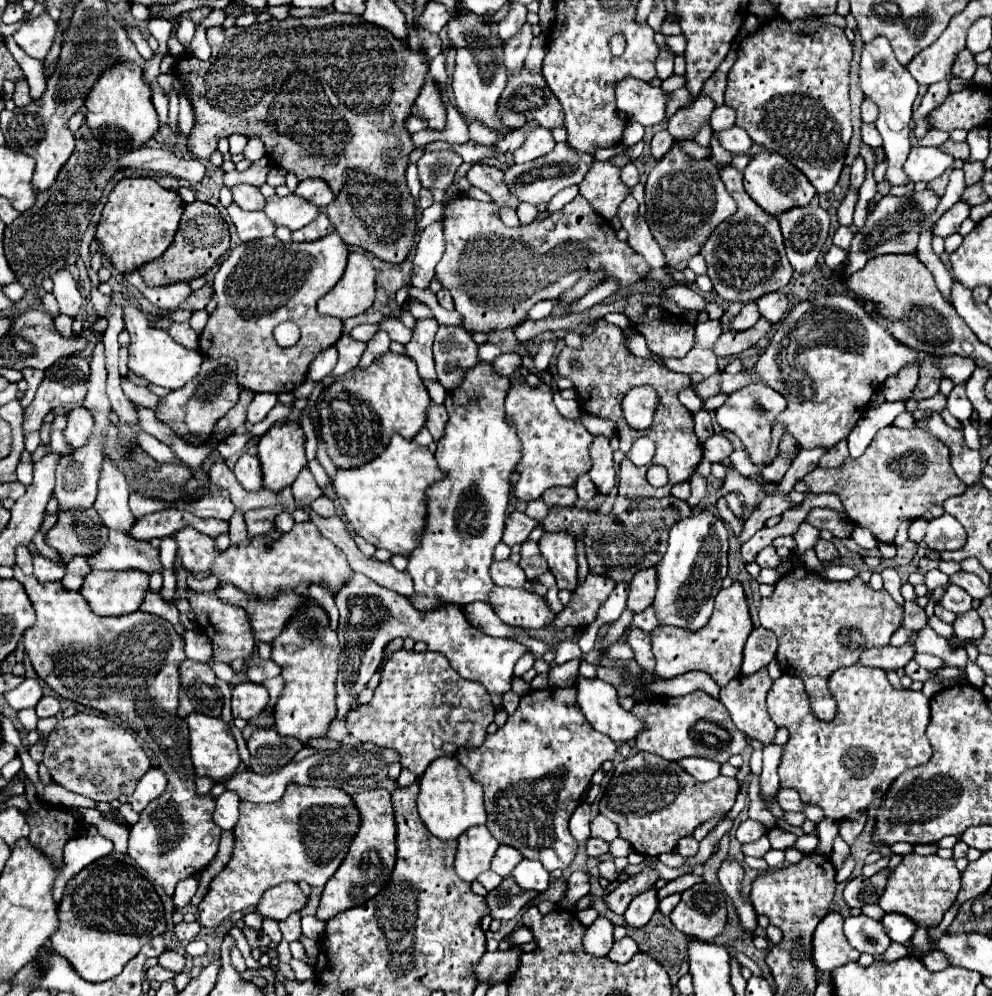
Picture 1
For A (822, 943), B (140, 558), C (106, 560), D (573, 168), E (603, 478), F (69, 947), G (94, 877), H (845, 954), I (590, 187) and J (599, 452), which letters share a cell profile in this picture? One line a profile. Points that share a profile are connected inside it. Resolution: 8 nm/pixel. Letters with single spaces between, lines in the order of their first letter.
A H
B C
D
E J
F G
I

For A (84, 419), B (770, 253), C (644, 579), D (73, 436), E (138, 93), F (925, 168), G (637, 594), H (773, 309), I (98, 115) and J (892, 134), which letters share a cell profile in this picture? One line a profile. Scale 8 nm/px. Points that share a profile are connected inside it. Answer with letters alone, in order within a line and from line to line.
A D
B
C G
E I
F
H
J

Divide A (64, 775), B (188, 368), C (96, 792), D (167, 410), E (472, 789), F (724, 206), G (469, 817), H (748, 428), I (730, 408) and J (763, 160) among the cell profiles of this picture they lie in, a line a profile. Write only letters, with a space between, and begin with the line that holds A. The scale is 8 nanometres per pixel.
A C
B
D
E G
F
H I
J

